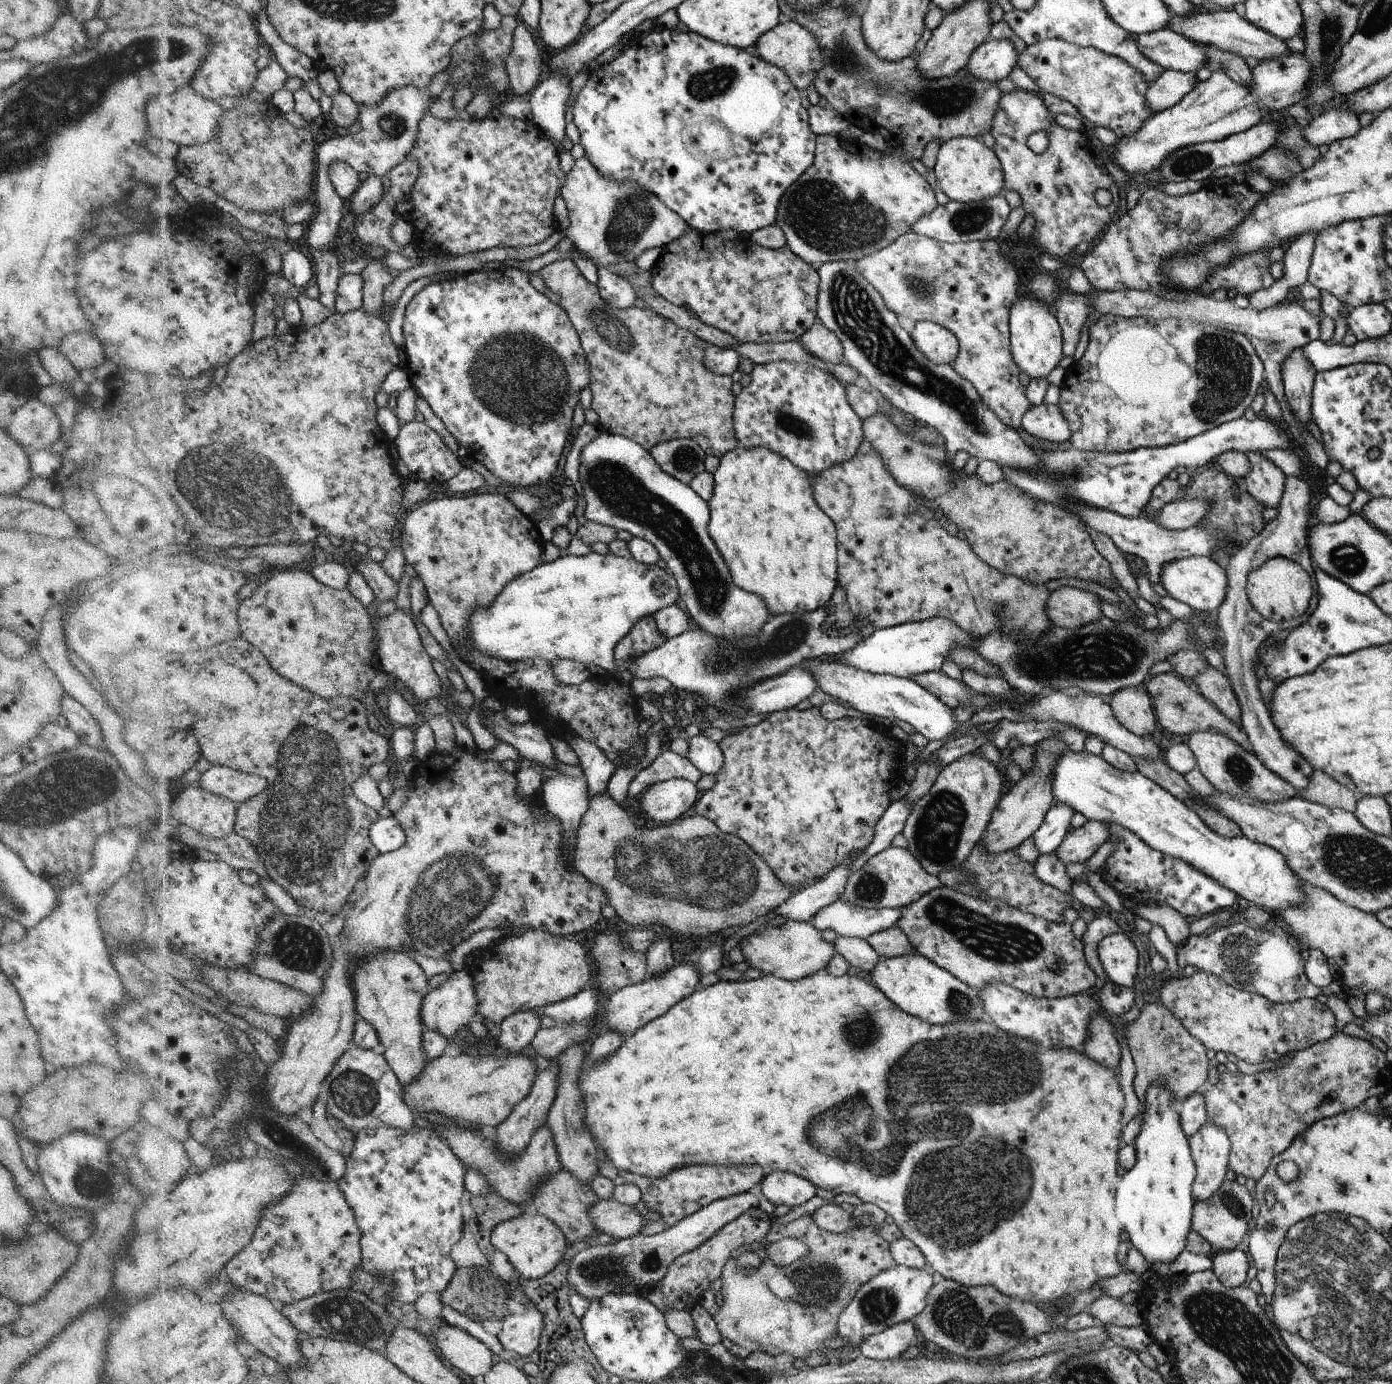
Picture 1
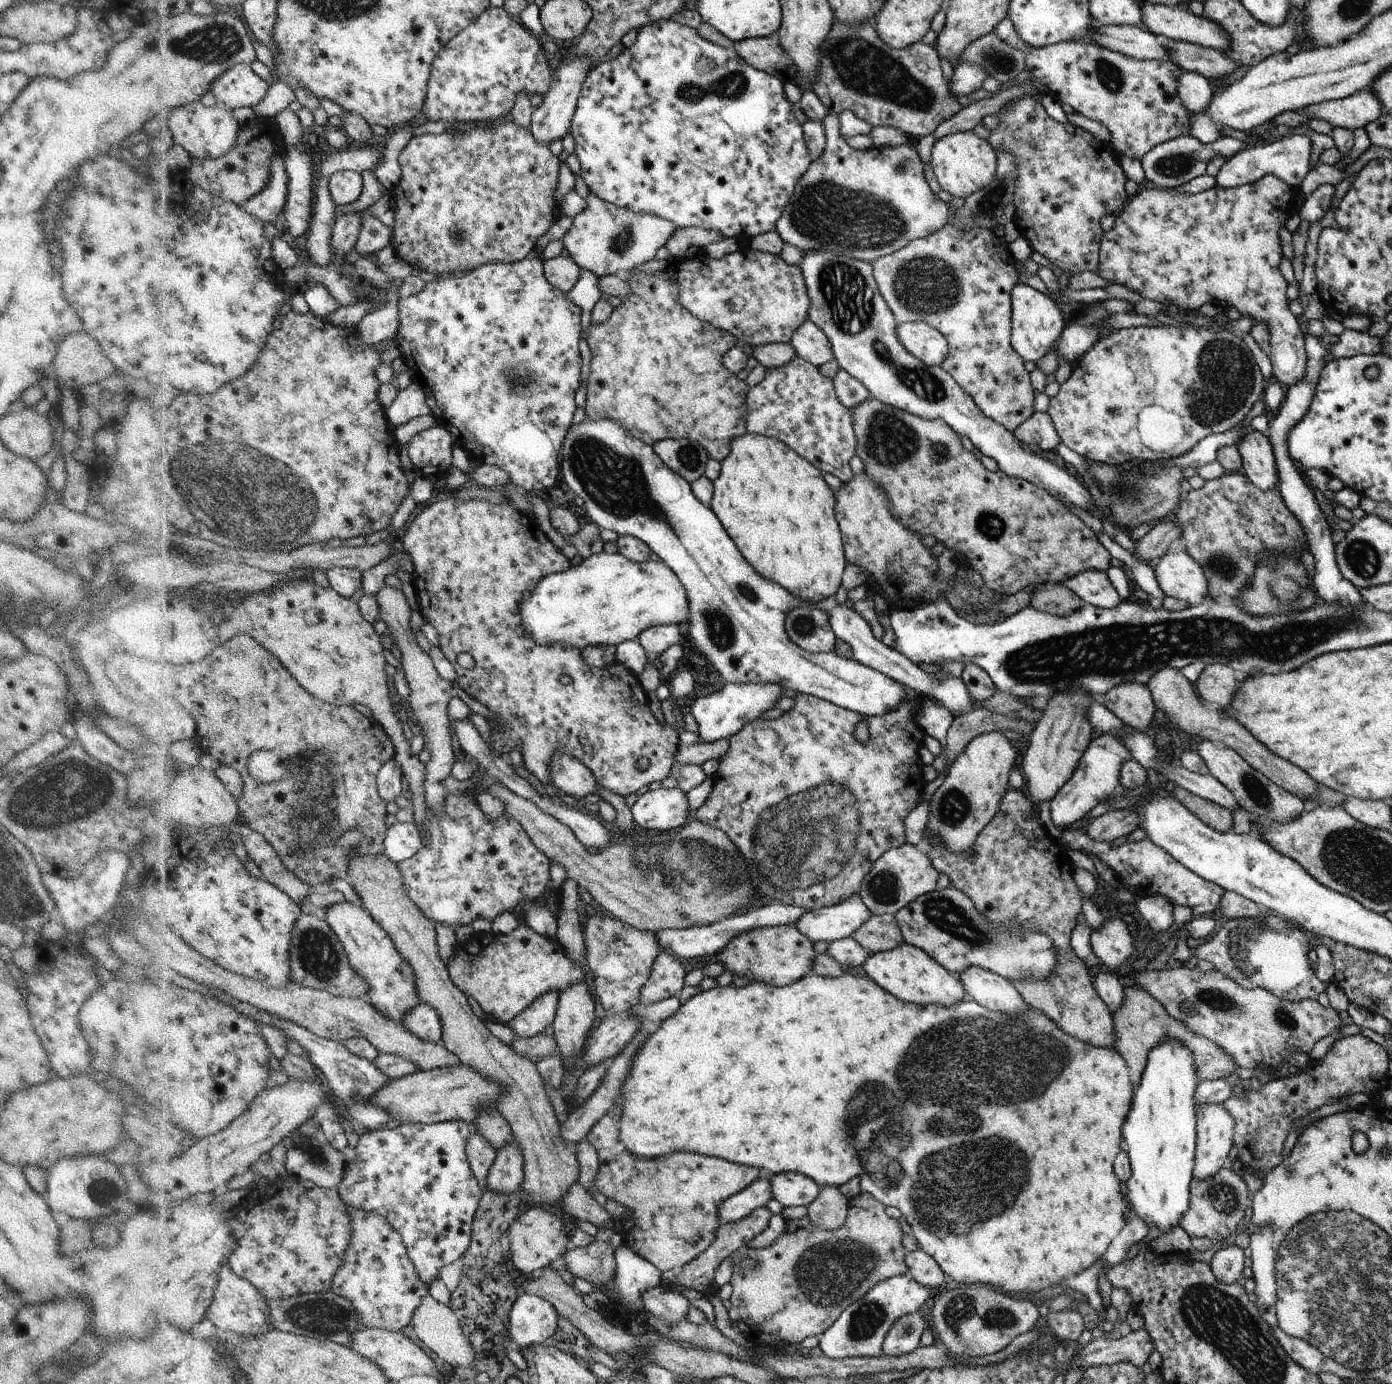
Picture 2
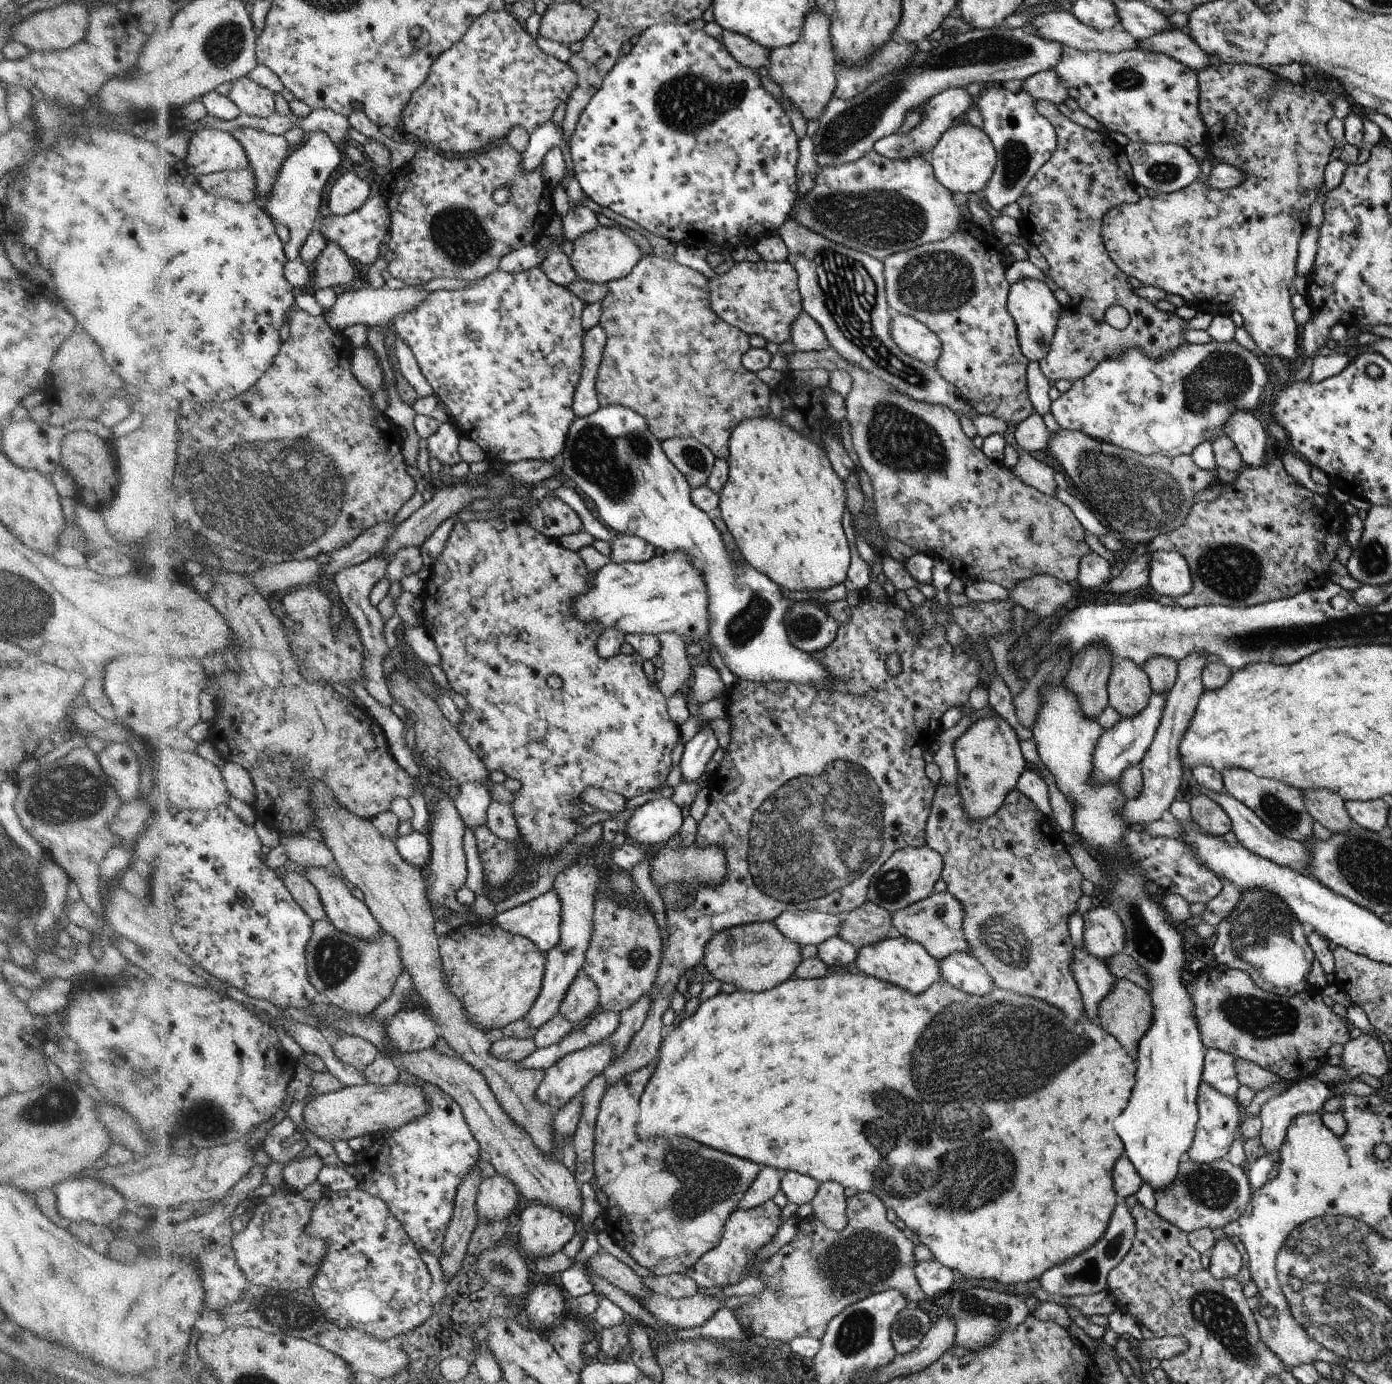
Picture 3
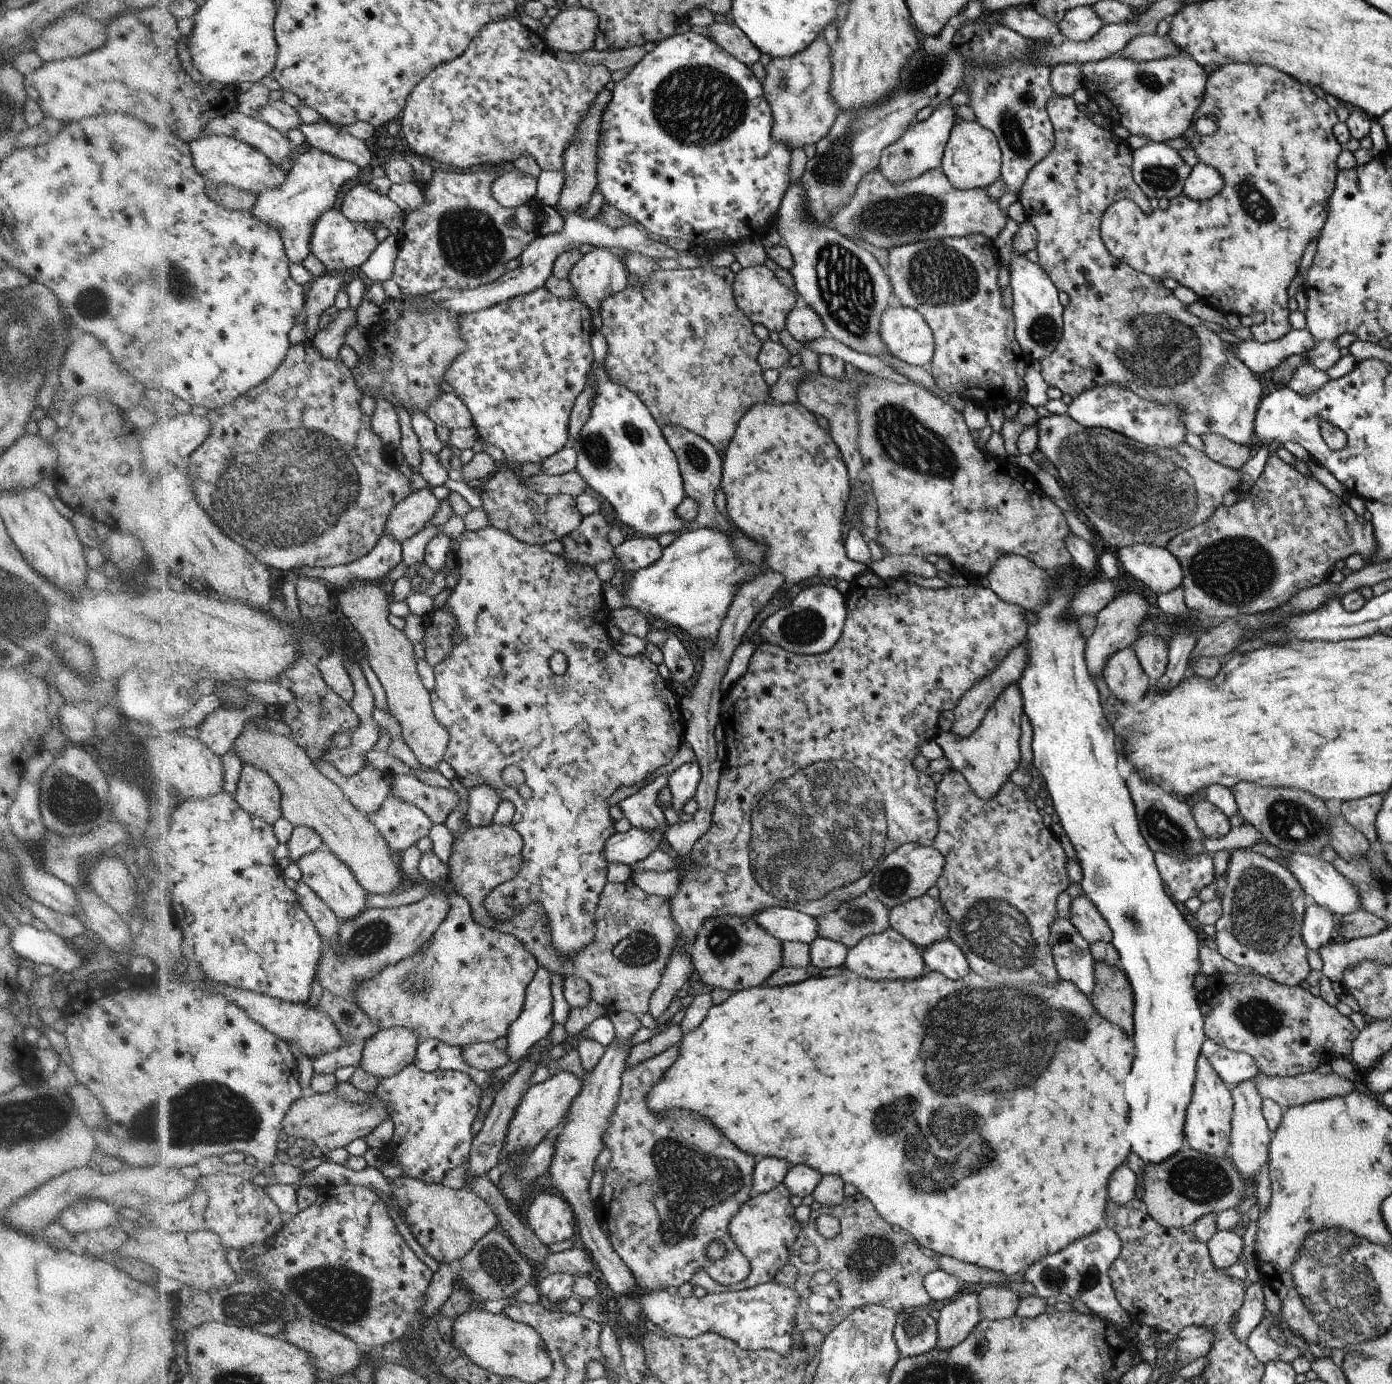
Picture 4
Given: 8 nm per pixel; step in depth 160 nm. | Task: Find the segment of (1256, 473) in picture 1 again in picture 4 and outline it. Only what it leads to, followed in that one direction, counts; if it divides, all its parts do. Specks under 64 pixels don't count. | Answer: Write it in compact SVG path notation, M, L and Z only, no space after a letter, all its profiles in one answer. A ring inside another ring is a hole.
M1056 95L1052 96L1048 102L1048 113L1050 118L1052 119L1053 128L1055 130L1055 142L1054 142L1054 148L1052 151L1049 152L1048 156L1045 159L1042 159L1040 163L1038 163L1032 170L1029 172L1028 178L1025 180L1025 184L1021 188L1019 195L1018 195L1018 201L1022 203L1022 206L1024 206L1025 214L1027 216L1027 220L1030 221L1037 230L1038 236L1037 236L1037 250L1038 250L1038 262L1046 269L1046 272L1049 273L1049 275L1052 277L1054 284L1057 285L1058 289L1061 289L1062 292L1066 292L1068 296L1070 297L1070 303L1066 307L1065 310L1065 332L1062 335L1062 340L1060 343L1057 344L1056 350L1052 351L1048 356L1045 356L1044 359L1040 359L1039 363L1041 366L1041 375L1042 378L1046 381L1046 384L1048 386L1053 386L1054 388L1058 388L1058 390L1061 390L1063 394L1068 394L1068 396L1071 396L1072 398L1076 398L1077 396L1080 396L1083 392L1089 391L1090 389L1096 388L1096 387L1105 387L1106 385L1113 385L1118 384L1125 386L1126 389L1130 389L1133 393L1136 393L1138 396L1144 397L1151 401L1158 401L1162 402L1164 405L1167 405L1168 403L1174 403L1175 405L1181 405L1179 408L1183 415L1181 416L1181 421L1184 423L1184 426L1187 428L1188 433L1194 433L1196 436L1200 435L1208 435L1210 433L1218 433L1219 435L1225 436L1228 438L1228 440L1234 441L1238 444L1245 444L1249 447L1252 446L1252 444L1258 445L1258 442L1256 440L1256 428L1255 428L1255 420L1256 420L1256 414L1258 407L1261 404L1262 398L1264 396L1262 395L1262 386L1260 385L1260 382L1258 381L1258 378L1256 378L1255 373L1249 369L1243 362L1238 358L1238 355L1233 351L1233 346L1227 342L1224 341L1220 336L1218 336L1218 333L1215 333L1214 330L1210 330L1208 326L1204 323L1202 319L1200 319L1198 316L1188 312L1186 309L1186 305L1182 303L1179 299L1176 298L1176 296L1173 293L1173 290L1170 290L1168 288L1165 288L1163 285L1161 286L1160 282L1161 280L1164 280L1165 278L1158 279L1156 277L1150 276L1149 274L1145 274L1143 272L1137 271L1135 268L1132 268L1129 266L1129 264L1126 264L1126 261L1121 261L1118 257L1114 257L1113 253L1111 253L1108 249L1108 246L1105 244L1104 238L1101 236L1101 220L1104 218L1105 212L1108 210L1109 206L1112 203L1116 203L1119 200L1122 199L1130 199L1133 200L1146 214L1151 213L1154 211L1152 209L1152 206L1150 205L1150 200L1146 198L1145 192L1142 192L1142 189L1140 188L1137 181L1132 178L1132 152L1130 152L1130 148L1128 148L1127 140L1122 140L1120 137L1116 136L1112 130L1107 130L1106 128L1100 127L1092 121L1092 118L1090 118L1088 115L1086 115L1086 111L1083 107L1076 104L1074 101L1074 98L1072 95Z

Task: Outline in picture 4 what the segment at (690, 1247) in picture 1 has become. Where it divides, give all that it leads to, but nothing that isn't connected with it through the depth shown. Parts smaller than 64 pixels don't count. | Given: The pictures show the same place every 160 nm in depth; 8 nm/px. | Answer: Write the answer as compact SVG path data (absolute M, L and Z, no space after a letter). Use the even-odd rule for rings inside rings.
M763 1157L753 1171L754 1194L772 1191L783 1182L789 1172L790 1162L778 1157Z

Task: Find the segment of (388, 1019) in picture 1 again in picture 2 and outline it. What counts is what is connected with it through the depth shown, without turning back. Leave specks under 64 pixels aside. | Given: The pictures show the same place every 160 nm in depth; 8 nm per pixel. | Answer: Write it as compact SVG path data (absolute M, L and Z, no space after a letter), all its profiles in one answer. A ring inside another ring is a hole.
M341 899L326 913L327 922L345 944L355 971L371 984L371 992L367 999L386 1016L404 1023L407 1014L410 1014L420 1002L420 994L416 988L416 974L394 939L364 906L356 906L352 902Z

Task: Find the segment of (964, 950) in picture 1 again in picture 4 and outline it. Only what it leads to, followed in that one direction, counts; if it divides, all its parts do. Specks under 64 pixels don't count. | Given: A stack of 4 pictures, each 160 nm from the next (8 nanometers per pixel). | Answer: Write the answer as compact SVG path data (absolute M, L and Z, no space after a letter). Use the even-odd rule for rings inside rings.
M927 894L890 910L889 926L919 948L949 938L951 920L944 902Z

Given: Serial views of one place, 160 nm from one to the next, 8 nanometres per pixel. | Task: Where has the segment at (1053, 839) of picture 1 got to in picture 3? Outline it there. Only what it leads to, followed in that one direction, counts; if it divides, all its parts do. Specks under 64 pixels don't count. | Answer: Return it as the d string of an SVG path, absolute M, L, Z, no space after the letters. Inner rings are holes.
M1152 692L1146 708L1133 717L1122 717L1120 721L1106 732L1098 741L1093 756L1093 784L1118 783L1122 771L1128 767L1140 766L1154 735L1160 726L1167 694Z

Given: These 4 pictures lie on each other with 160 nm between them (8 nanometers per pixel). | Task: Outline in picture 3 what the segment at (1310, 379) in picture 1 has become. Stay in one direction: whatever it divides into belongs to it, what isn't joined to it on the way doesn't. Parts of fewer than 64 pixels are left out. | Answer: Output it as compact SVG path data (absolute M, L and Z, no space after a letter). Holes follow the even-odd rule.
M1220 63L1218 66L1208 65L1199 74L1201 98L1201 116L1206 125L1206 135L1204 144L1209 148L1212 156L1218 161L1226 162L1243 170L1245 174L1244 182L1229 189L1213 189L1204 184L1191 184L1188 188L1183 188L1171 193L1157 194L1154 198L1145 197L1137 203L1126 203L1109 210L1105 216L1104 228L1101 235L1105 237L1105 247L1114 264L1122 269L1129 278L1137 278L1144 282L1146 286L1156 286L1162 288L1168 294L1178 294L1186 300L1187 304L1197 311L1207 312L1213 317L1217 314L1231 316L1233 312L1239 312L1244 320L1243 327L1252 336L1256 343L1258 352L1266 356L1279 356L1284 363L1296 363L1294 358L1298 354L1298 324L1292 318L1292 304L1290 304L1290 284L1296 278L1296 258L1300 258L1300 242L1304 236L1304 226L1308 226L1308 216L1310 216L1310 206L1316 200L1320 192L1325 191L1325 168L1330 162L1330 154L1337 142L1330 137L1326 130L1328 120L1334 116L1332 103L1320 91L1314 89L1312 84L1298 85L1289 79L1281 78L1276 73L1269 71L1266 67L1251 65L1248 63Z

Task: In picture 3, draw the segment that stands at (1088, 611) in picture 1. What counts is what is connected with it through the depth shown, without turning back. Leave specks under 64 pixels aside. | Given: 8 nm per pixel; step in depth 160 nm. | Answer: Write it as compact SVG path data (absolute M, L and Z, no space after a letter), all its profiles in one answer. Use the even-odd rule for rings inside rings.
M1046 573L1021 580L1008 591L1014 604L1036 612L1041 619L1055 615L1068 604L1074 605L1078 598L1069 583Z

